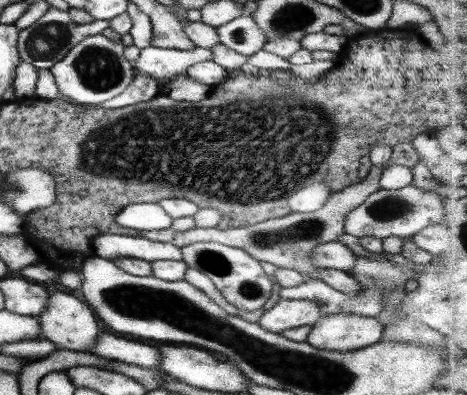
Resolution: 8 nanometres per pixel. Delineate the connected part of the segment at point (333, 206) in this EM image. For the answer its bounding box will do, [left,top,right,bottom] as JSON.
[139,162,389,278]

